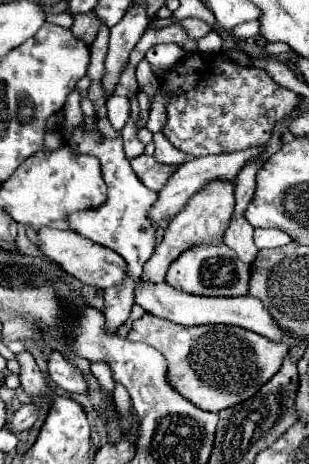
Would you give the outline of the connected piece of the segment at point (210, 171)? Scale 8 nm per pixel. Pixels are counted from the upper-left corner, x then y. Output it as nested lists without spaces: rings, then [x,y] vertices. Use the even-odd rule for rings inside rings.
[[[252,147],[250,151],[242,151],[242,153],[238,151],[238,153],[234,153],[234,155],[226,153],[226,155],[194,157],[194,159],[190,159],[190,161],[178,165],[176,173],[166,181],[166,185],[162,187],[162,191],[158,191],[158,199],[156,199],[154,205],[150,207],[148,219],[150,219],[154,225],[160,223],[160,221],[164,221],[164,219],[166,219],[166,221],[172,219],[172,217],[180,211],[180,207],[184,207],[186,199],[190,199],[190,195],[192,195],[194,191],[200,191],[210,179],[234,179],[234,177],[238,175],[238,171],[240,171],[248,161],[252,161],[252,159],[256,159],[256,157],[260,155],[260,151],[262,151],[262,149]]]

